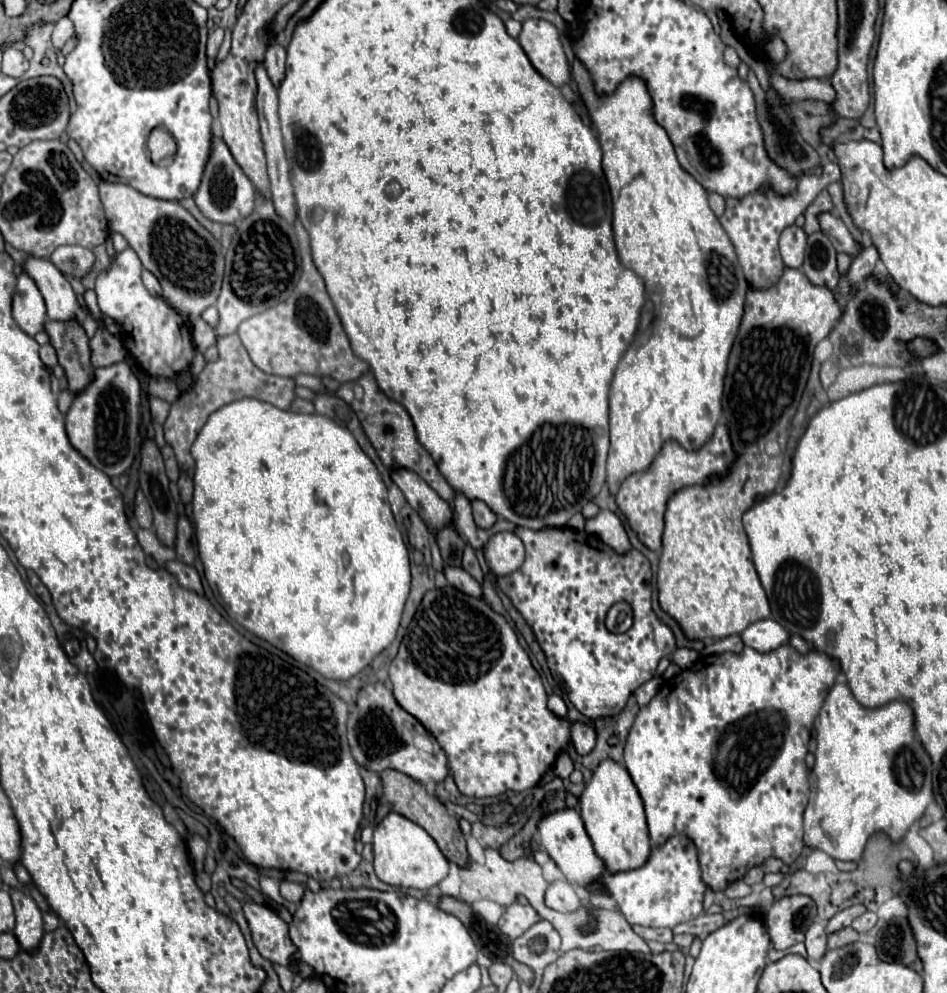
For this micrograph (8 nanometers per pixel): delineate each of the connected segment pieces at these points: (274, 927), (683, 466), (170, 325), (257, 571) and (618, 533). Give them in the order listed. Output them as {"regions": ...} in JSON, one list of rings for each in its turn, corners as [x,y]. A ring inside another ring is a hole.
{"regions":[[[[246,903],[244,915],[250,923],[258,953],[276,965],[294,969],[290,961],[296,955],[296,945],[288,937],[288,923],[284,923],[272,909],[258,903]]],[[[722,419],[716,425],[714,435],[710,437],[710,441],[704,443],[696,451],[686,451],[680,443],[666,441],[662,445],[660,453],[654,457],[652,465],[646,471],[632,473],[622,481],[622,485],[616,493],[616,505],[626,515],[628,525],[638,535],[638,539],[650,551],[658,553],[660,547],[662,547],[660,539],[662,539],[662,531],[664,531],[664,511],[666,511],[668,497],[680,487],[698,485],[698,483],[704,485],[710,475],[724,475],[734,459],[736,459],[736,455],[734,455],[732,445],[730,445],[730,437],[728,437],[728,431],[726,431],[726,421]]],[[[126,247],[110,261],[108,269],[96,277],[94,291],[98,295],[98,307],[106,317],[112,317],[118,323],[124,347],[134,355],[144,371],[156,377],[174,379],[178,373],[188,369],[196,353],[192,345],[190,325],[186,327],[186,321],[162,297],[152,297],[146,291],[140,273],[142,263],[138,255]]],[[[244,397],[240,401],[232,401],[220,407],[208,417],[206,425],[200,429],[192,445],[192,457],[196,461],[192,520],[198,556],[204,565],[204,577],[208,585],[212,587],[214,595],[218,597],[230,619],[234,619],[254,635],[262,637],[270,645],[282,649],[296,661],[312,667],[326,679],[350,679],[360,673],[396,637],[402,609],[410,591],[410,559],[402,533],[398,531],[388,505],[388,489],[376,465],[360,449],[352,433],[324,415],[284,411],[254,397]]],[[[600,511],[596,517],[586,519],[586,531],[596,535],[602,543],[610,545],[616,553],[624,553],[630,549],[626,531],[612,511]]]]}

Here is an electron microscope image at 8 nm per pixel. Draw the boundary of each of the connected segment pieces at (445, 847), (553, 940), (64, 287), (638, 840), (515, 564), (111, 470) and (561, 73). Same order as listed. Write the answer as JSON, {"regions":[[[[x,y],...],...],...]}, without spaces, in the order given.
{"regions":[[[[386,769],[384,773],[380,773],[380,777],[382,777],[382,787],[384,787],[380,803],[384,807],[408,817],[410,821],[418,823],[420,827],[424,827],[430,833],[430,837],[438,843],[444,857],[448,857],[448,861],[464,867],[468,863],[468,851],[466,851],[466,841],[464,841],[464,835],[460,831],[458,819],[448,815],[446,807],[436,799],[436,795],[430,795],[422,783],[418,783],[416,779],[404,775],[396,769]]],[[[540,921],[532,925],[522,937],[512,941],[512,953],[516,961],[538,971],[558,959],[560,937],[548,921]]],[[[28,257],[24,265],[26,273],[36,281],[48,309],[48,319],[52,321],[72,321],[78,319],[78,299],[66,277],[52,265],[50,259]]],[[[606,759],[596,767],[590,783],[580,795],[580,815],[596,853],[610,873],[638,869],[646,863],[650,855],[650,835],[646,827],[644,805],[626,767],[612,759]]],[[[500,531],[486,545],[486,561],[496,577],[514,573],[524,563],[524,543],[512,531]]],[[[114,363],[94,371],[92,385],[74,395],[66,413],[66,433],[70,443],[108,477],[122,475],[134,461],[140,423],[140,383],[128,363]]],[[[528,19],[522,23],[522,33],[518,37],[522,49],[526,51],[532,65],[544,75],[552,85],[562,87],[570,83],[570,69],[564,47],[558,37],[558,29],[544,19]]]]}

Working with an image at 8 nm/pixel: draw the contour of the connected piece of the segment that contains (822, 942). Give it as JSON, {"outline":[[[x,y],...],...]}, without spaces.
{"outline":[[[814,923],[814,925],[808,929],[804,943],[806,943],[806,949],[808,949],[808,957],[810,957],[812,961],[820,963],[820,959],[824,957],[826,949],[828,949],[828,947],[826,947],[826,943],[828,943],[828,933],[826,933],[824,925]]]}

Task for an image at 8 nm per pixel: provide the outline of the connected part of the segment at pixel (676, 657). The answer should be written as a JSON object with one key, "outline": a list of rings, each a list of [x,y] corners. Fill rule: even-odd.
{"outline":[[[678,647],[672,655],[672,663],[680,665],[680,669],[688,669],[692,667],[692,663],[698,659],[698,651],[694,649],[686,649],[686,647]]]}

